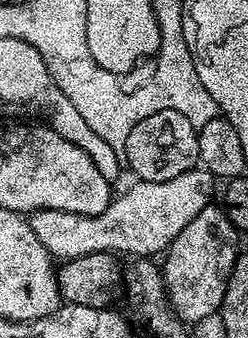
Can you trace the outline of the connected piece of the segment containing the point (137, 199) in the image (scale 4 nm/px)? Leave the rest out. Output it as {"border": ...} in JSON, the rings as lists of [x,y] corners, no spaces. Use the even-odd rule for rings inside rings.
{"border":[[[196,167],[190,169],[187,173],[177,175],[177,179],[165,179],[164,181],[140,181],[138,179],[132,180],[132,185],[124,191],[123,194],[116,196],[112,200],[111,204],[105,207],[105,211],[101,215],[93,215],[92,217],[86,217],[85,215],[77,215],[76,213],[70,213],[69,211],[57,211],[56,209],[36,209],[34,213],[27,217],[29,227],[33,231],[33,235],[37,235],[38,241],[41,243],[41,247],[45,247],[45,251],[51,254],[52,258],[58,259],[60,262],[66,262],[69,260],[75,260],[81,256],[87,256],[90,253],[105,253],[108,252],[112,255],[120,255],[119,253],[128,253],[131,259],[151,259],[156,255],[154,253],[162,254],[173,243],[173,239],[177,239],[177,235],[181,235],[182,229],[195,218],[199,212],[203,210],[206,205],[212,204],[213,197],[211,197],[211,185],[213,177],[202,168]]]}

